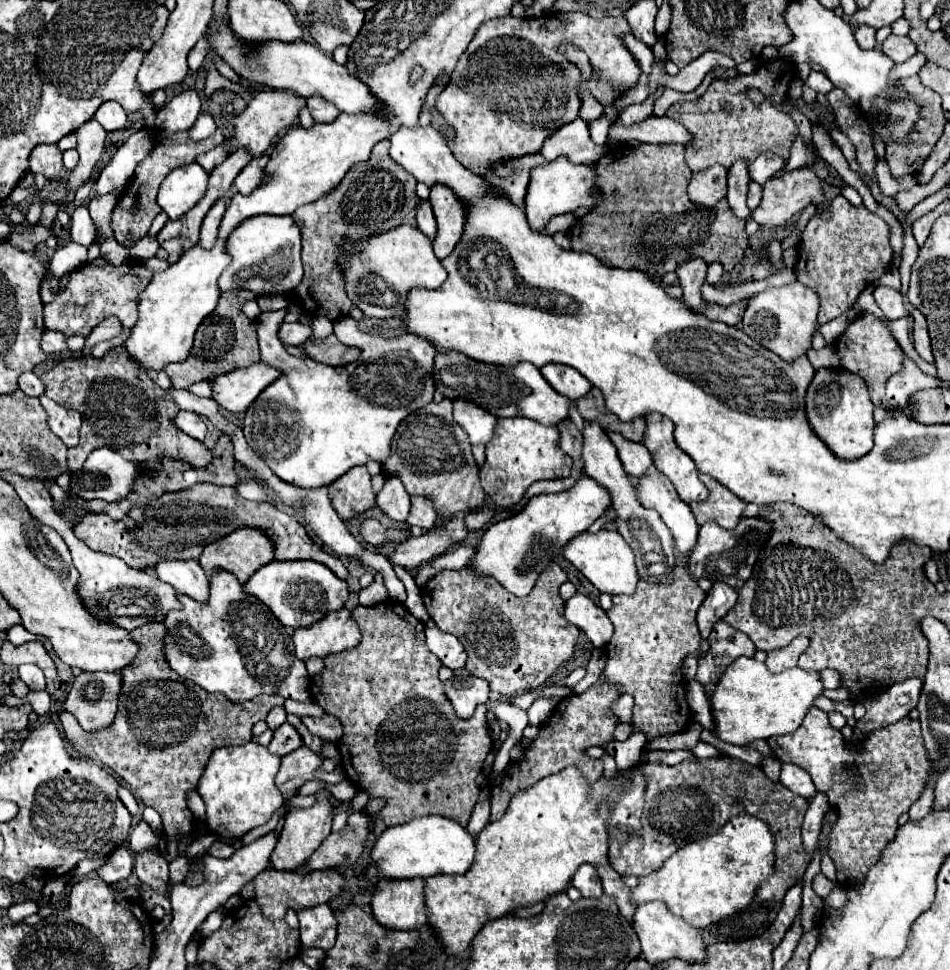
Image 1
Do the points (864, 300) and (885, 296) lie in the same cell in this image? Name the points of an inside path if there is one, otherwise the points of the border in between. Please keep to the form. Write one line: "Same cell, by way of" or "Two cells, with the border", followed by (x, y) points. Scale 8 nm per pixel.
Two cells, with the border (874, 287), (873, 297), (875, 298), (878, 307), (881, 309), (881, 311), (883, 311), (884, 316), (887, 319)

